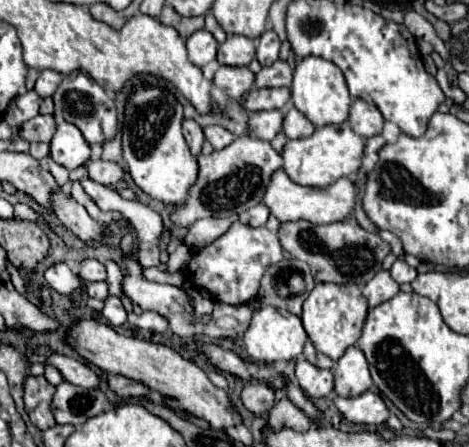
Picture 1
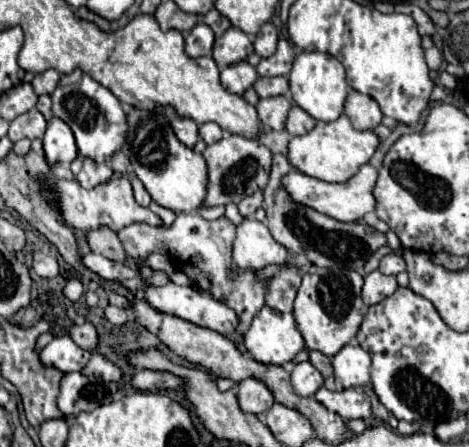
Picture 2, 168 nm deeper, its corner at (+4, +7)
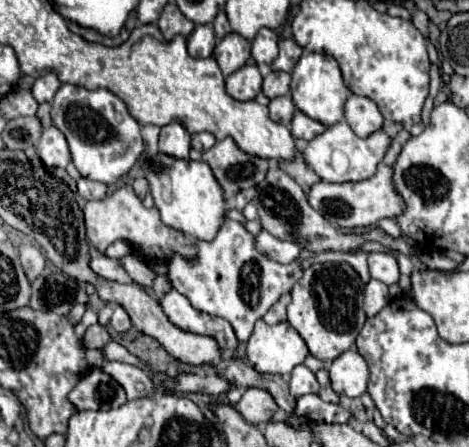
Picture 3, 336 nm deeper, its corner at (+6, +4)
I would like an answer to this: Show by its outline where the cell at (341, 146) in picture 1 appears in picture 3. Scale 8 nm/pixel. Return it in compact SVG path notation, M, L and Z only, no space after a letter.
M341 121L341 123L327 127L325 133L311 139L307 143L307 147L303 149L303 157L305 157L307 165L311 165L313 171L323 181L329 181L329 183L363 181L363 179L369 179L369 177L375 175L377 165L385 157L389 145L391 145L391 137L385 135L383 131L377 131L373 135L369 135L367 139L361 139L353 133L353 129L345 121Z

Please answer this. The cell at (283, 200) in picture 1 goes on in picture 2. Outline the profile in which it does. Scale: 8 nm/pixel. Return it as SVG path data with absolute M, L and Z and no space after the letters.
M363 164L355 176L351 176L347 182L341 182L341 184L323 182L323 180L311 178L307 174L301 174L297 170L291 170L287 176L283 176L281 184L293 202L309 206L309 208L313 208L321 214L327 214L335 220L341 220L341 222L357 222L367 212L375 210L375 198L371 192L375 186L375 180L377 180L377 168L373 168L371 164Z

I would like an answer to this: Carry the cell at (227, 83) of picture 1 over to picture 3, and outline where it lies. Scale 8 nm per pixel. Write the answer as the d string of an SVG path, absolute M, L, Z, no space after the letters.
M245 65L227 77L227 93L237 101L255 99L261 93L263 77L255 65Z

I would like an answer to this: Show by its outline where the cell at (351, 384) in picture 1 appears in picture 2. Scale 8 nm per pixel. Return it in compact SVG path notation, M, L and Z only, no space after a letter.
M355 342L343 346L339 354L331 358L333 370L335 370L335 384L337 390L343 388L359 388L369 384L369 368L371 358L369 354Z

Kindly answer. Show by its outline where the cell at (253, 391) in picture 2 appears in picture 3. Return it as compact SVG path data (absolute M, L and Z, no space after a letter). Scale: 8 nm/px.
M247 389L241 401L237 403L237 411L243 415L245 421L257 425L257 423L267 423L273 419L277 413L277 403L275 399L265 391L265 389Z

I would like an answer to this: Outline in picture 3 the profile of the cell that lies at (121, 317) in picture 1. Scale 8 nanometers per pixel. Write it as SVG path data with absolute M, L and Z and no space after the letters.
M115 307L113 315L111 315L111 327L115 331L129 331L131 329L131 319L123 307Z

